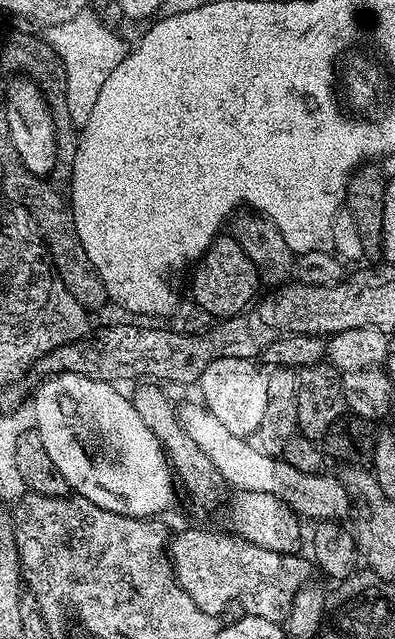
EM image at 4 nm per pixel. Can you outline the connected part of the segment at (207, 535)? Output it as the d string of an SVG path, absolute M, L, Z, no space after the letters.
M188 529L171 538L170 564L176 574L176 582L184 588L186 595L194 599L194 603L204 613L213 615L223 614L227 605L241 605L243 612L250 617L270 619L277 623L283 622L292 609L292 600L298 590L309 584L313 566L296 553L282 554L270 551L265 547L252 545L248 541L237 539L235 536L223 537L220 533L211 533L208 529Z

